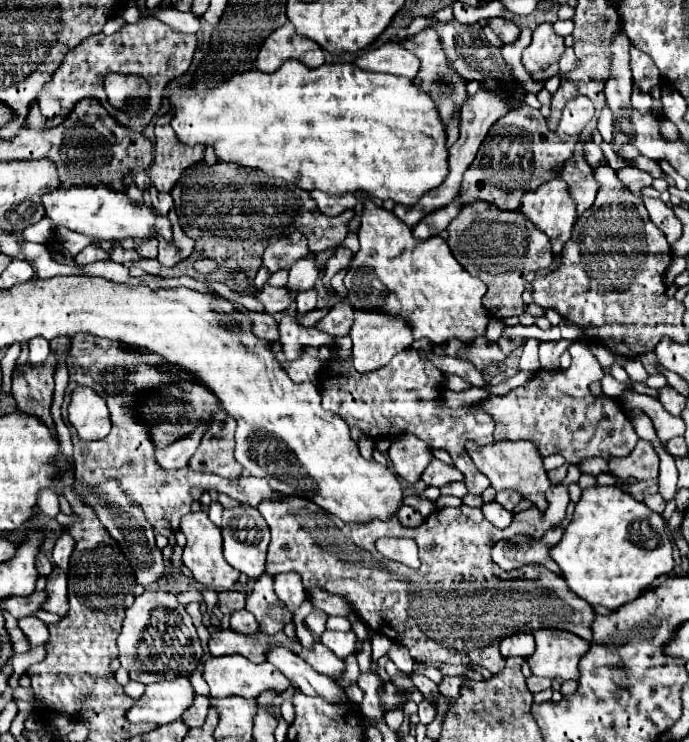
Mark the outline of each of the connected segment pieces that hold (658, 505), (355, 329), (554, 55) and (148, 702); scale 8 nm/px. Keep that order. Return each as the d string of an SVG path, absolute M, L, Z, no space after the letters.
M660 493L644 495L644 503L646 503L652 511L656 511L656 513L662 513L662 511L664 511L664 507L666 507L666 501L662 499L662 495L660 495Z
M356 311L350 337L354 343L352 355L354 355L354 367L358 373L368 373L388 365L396 353L408 349L414 341L412 327L410 323L406 323L406 319L402 319L402 315L390 315L390 313L384 315L382 311Z
M550 23L540 25L534 35L532 35L532 43L524 49L522 53L522 63L526 67L528 73L536 73L536 71L544 71L546 67L550 67L552 63L558 63L562 53L564 53L564 39L558 37L552 31Z
M188 677L150 683L146 685L144 695L136 699L134 707L128 709L126 719L130 723L166 725L182 717L186 707L192 705L192 697L194 697L194 689Z

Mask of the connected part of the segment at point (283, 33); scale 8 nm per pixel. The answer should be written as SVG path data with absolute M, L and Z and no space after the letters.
M286 23L262 43L254 67L264 73L274 73L286 59L298 59L314 69L324 65L324 51L312 39L298 35L294 25Z

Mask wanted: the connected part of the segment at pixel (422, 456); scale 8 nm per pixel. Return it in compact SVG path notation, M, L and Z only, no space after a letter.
M398 437L388 449L388 459L402 479L406 479L408 483L416 483L434 455L432 449L418 437Z

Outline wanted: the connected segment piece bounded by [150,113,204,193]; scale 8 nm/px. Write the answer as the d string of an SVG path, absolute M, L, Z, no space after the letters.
M170 113L156 121L156 143L154 143L154 163L150 167L152 185L160 193L170 193L182 173L200 163L204 157L204 147L186 147L174 139L174 131L170 127Z

